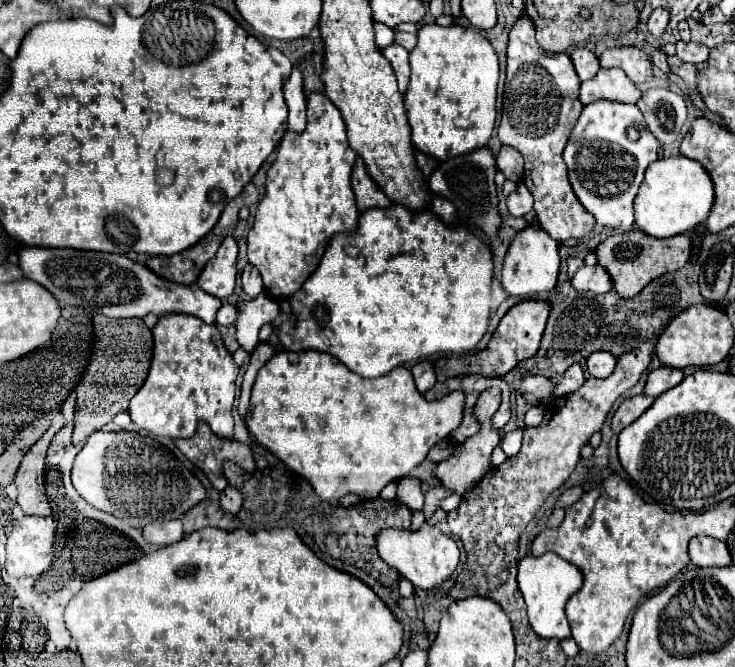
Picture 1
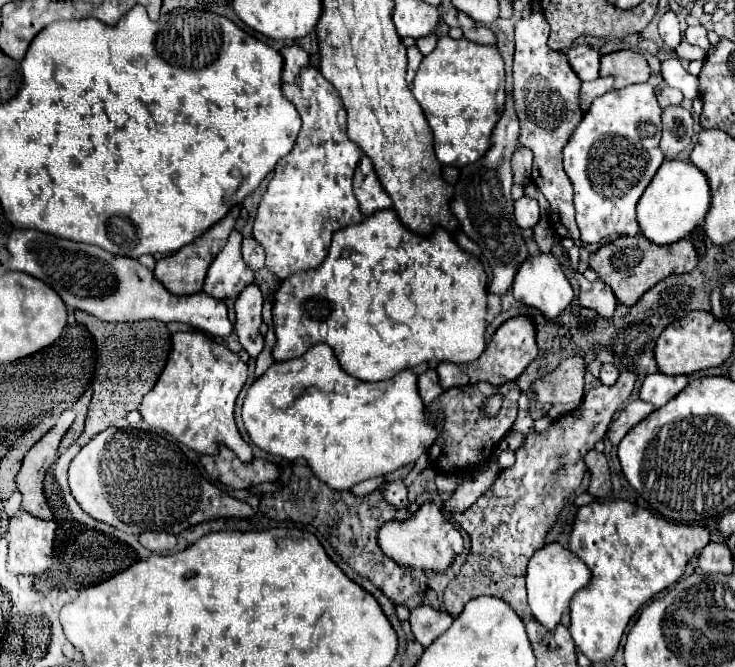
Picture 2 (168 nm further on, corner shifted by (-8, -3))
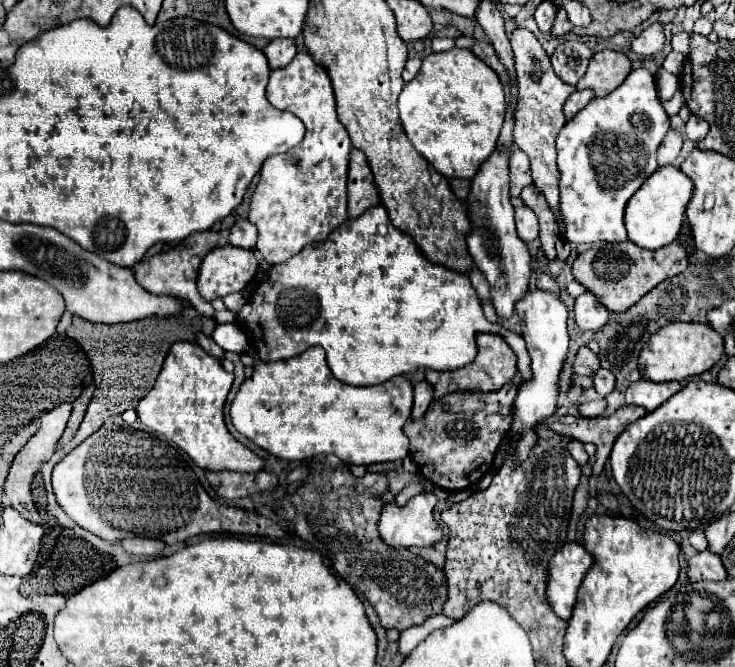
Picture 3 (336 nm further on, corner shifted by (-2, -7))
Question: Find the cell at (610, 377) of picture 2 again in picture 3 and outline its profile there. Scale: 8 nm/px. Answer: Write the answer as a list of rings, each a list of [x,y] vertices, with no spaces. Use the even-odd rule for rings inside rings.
[[[598,369],[594,375],[594,389],[598,391],[600,397],[606,397],[608,393],[614,391],[614,373],[606,369]]]

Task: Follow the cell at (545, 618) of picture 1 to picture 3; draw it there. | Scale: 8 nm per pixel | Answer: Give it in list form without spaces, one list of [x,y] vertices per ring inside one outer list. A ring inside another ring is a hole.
[[[566,543],[552,559],[548,567],[546,599],[550,609],[568,621],[576,601],[576,591],[592,565],[592,557],[578,543]]]

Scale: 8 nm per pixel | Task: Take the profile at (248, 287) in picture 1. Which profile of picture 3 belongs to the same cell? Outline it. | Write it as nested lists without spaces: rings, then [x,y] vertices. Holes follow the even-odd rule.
[[[238,219],[232,227],[232,233],[230,233],[230,243],[234,247],[240,247],[240,249],[250,249],[254,251],[254,245],[256,245],[256,229],[254,225],[250,225],[246,219]]]

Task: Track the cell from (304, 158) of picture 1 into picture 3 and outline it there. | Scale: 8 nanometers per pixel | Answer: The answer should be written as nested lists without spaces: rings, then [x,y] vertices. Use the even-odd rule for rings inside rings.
[[[296,53],[286,69],[272,71],[266,97],[276,109],[294,113],[306,127],[300,145],[264,161],[260,181],[250,201],[248,221],[258,227],[256,249],[264,261],[276,265],[288,261],[308,245],[326,241],[326,237],[348,219],[346,179],[352,143],[338,121],[328,73],[316,65],[308,53]]]

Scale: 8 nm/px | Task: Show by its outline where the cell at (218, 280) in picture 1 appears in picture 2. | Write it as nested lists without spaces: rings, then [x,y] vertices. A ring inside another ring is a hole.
[[[232,231],[226,247],[212,261],[204,281],[204,293],[208,293],[210,297],[216,299],[238,297],[240,291],[254,281],[256,273],[252,273],[252,269],[244,265],[240,243],[242,243],[240,231]]]

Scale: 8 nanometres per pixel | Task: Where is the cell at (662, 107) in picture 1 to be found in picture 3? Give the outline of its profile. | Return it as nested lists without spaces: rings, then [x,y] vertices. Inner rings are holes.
[[[670,129],[664,141],[658,147],[658,165],[670,165],[682,149],[682,133],[678,129]]]

